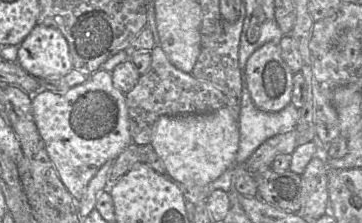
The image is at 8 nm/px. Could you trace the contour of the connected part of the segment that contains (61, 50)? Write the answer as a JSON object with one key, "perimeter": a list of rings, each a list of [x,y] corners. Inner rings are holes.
{"perimeter":[[[37,25],[19,45],[17,63],[36,79],[63,77],[74,69],[64,35],[43,25]]]}

